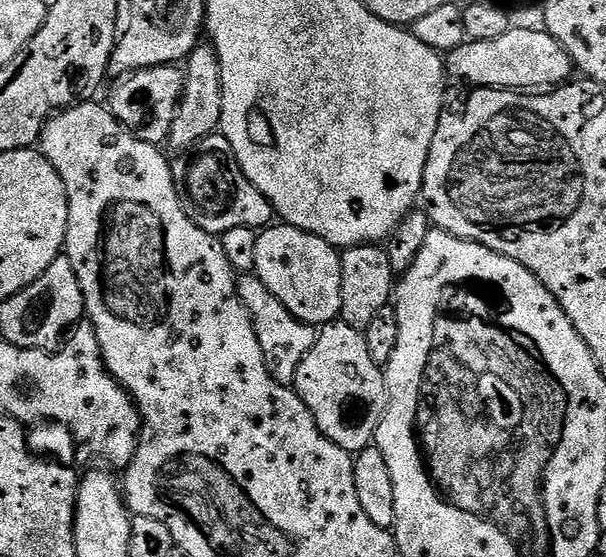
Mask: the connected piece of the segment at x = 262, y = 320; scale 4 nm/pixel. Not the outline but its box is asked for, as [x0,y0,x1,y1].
[237,273,318,384]

